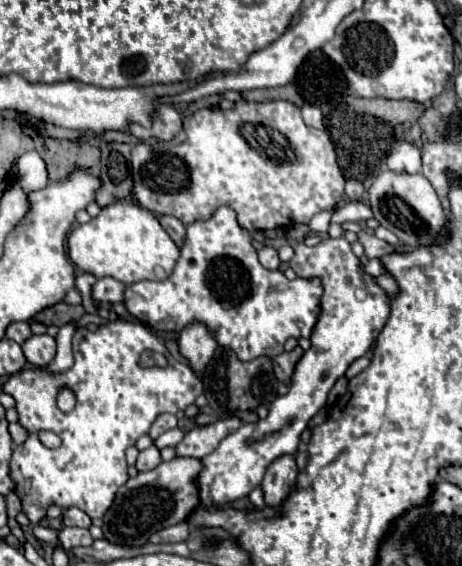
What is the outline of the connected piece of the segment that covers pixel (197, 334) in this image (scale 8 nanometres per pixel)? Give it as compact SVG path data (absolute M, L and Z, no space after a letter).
M199 322L187 326L179 334L179 352L187 358L193 372L203 372L217 348L217 342L211 338L207 328Z

